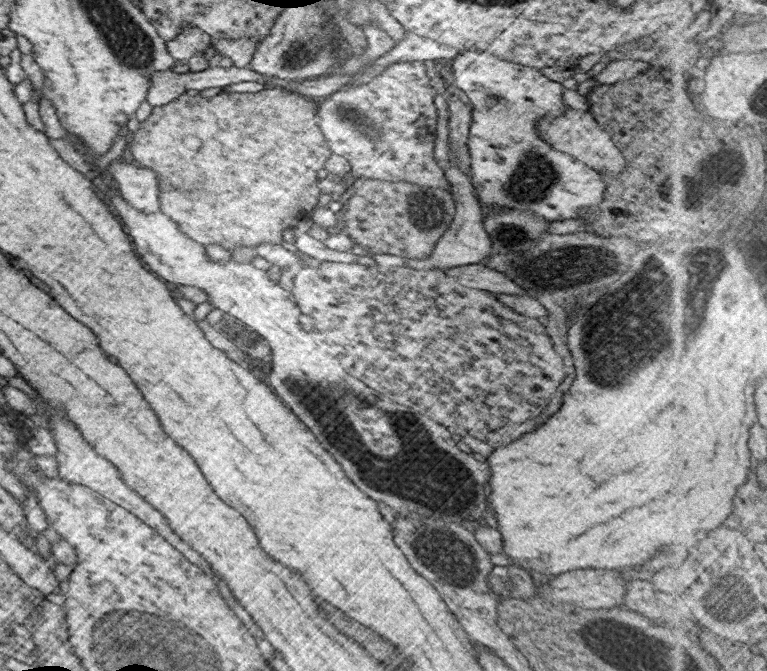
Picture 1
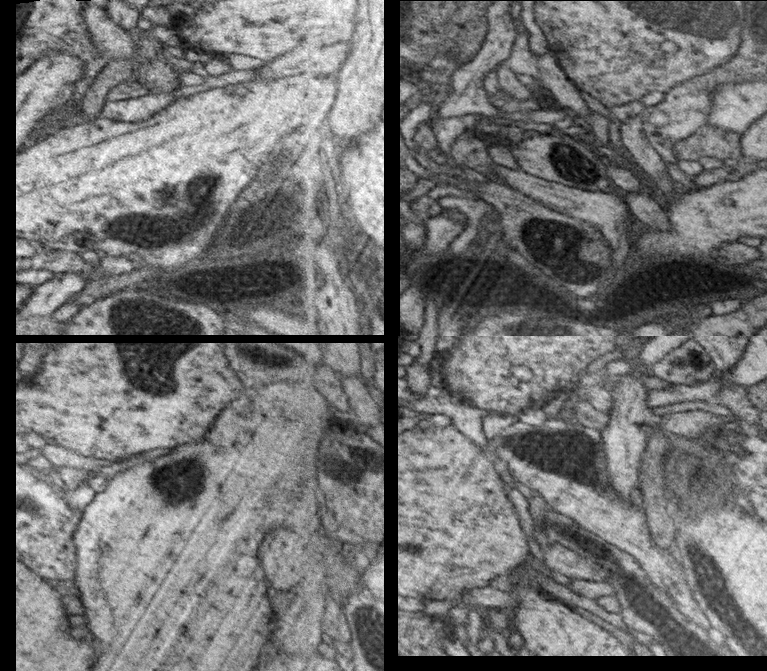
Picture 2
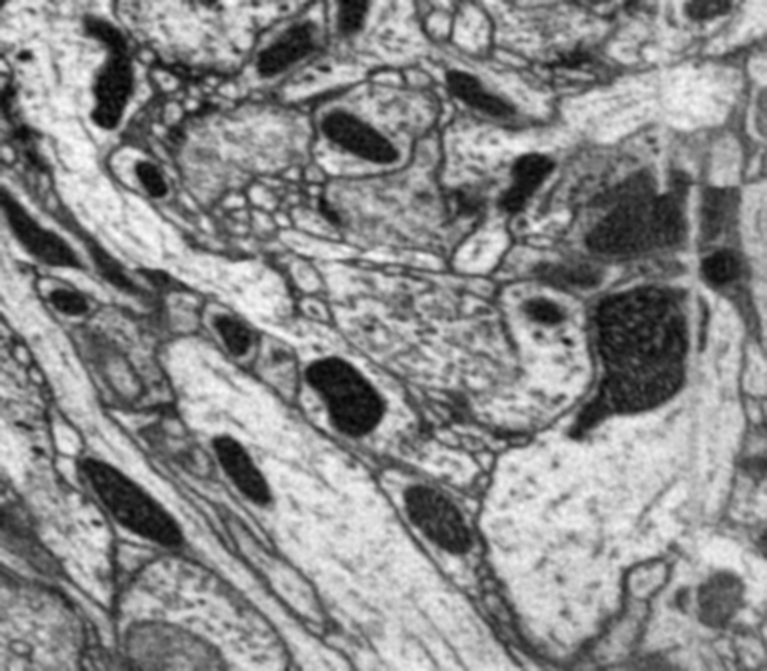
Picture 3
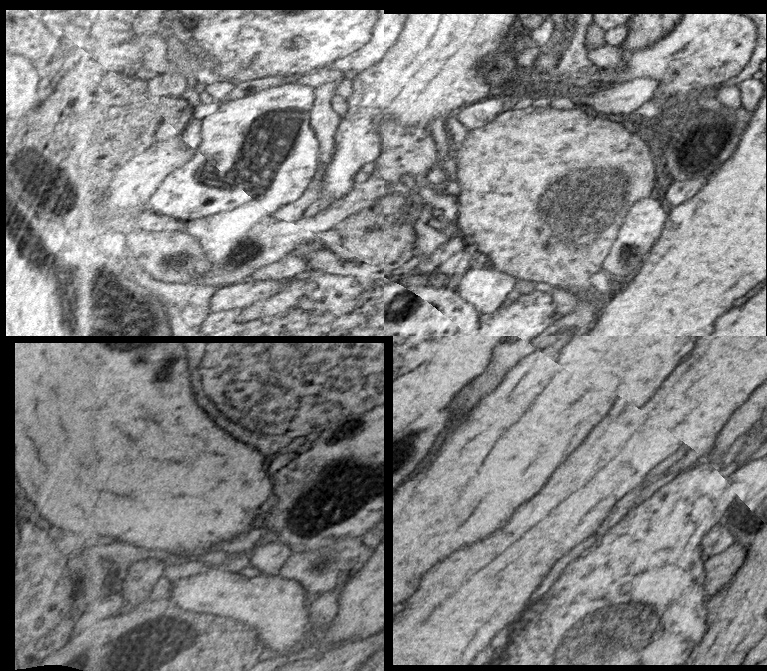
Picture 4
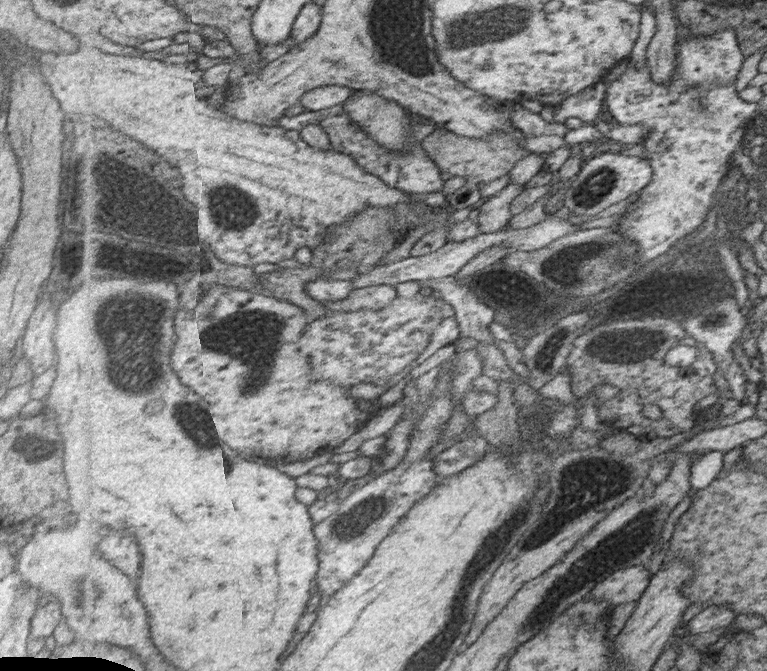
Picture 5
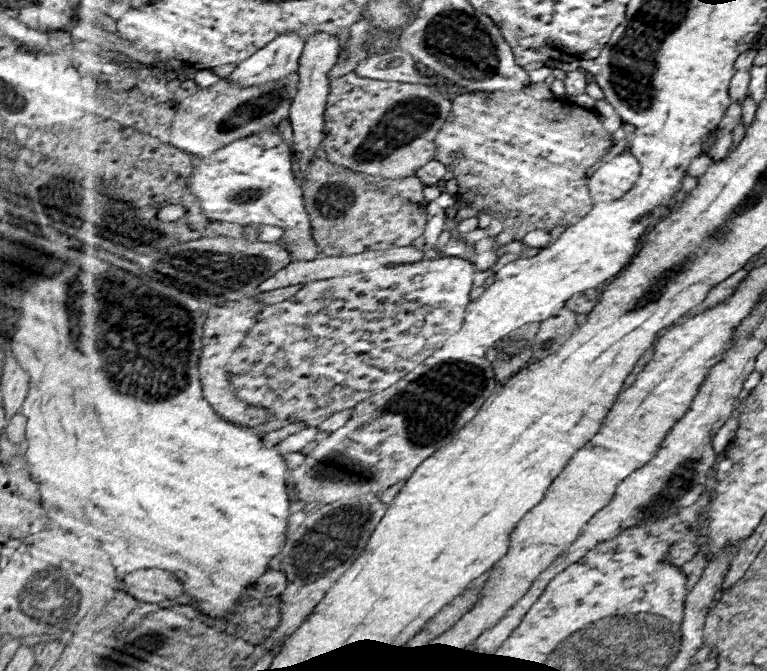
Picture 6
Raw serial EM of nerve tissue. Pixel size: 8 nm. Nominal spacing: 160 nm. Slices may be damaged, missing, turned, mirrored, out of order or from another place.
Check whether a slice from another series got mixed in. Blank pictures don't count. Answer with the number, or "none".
none

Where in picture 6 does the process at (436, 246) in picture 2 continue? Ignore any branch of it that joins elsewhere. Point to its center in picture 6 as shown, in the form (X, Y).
(668, 68)

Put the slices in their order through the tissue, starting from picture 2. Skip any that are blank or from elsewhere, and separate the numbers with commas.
2, 5, 3, 6, 1, 4

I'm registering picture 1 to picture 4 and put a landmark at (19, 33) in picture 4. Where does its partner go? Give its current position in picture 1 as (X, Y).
(743, 30)

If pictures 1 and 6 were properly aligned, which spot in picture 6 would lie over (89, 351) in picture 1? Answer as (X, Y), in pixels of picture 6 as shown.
(677, 351)

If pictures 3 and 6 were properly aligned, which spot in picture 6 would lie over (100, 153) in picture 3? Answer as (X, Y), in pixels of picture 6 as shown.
(650, 152)

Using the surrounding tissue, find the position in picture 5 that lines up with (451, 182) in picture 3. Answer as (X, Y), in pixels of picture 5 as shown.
(300, 196)

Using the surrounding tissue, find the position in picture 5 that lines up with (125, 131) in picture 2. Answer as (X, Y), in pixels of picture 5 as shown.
(274, 147)

